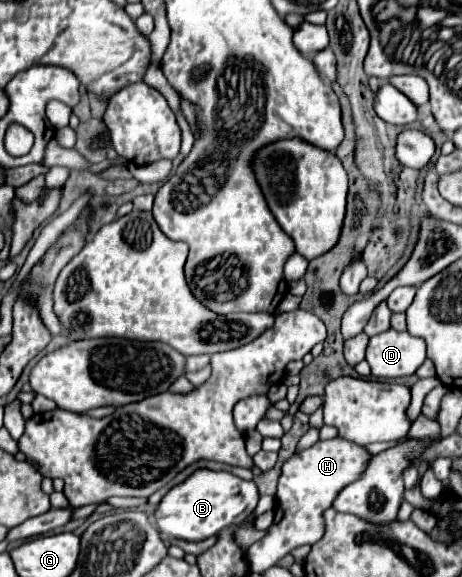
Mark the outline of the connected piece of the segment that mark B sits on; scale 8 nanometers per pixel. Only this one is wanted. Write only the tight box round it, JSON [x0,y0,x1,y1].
[154,470,258,540]

